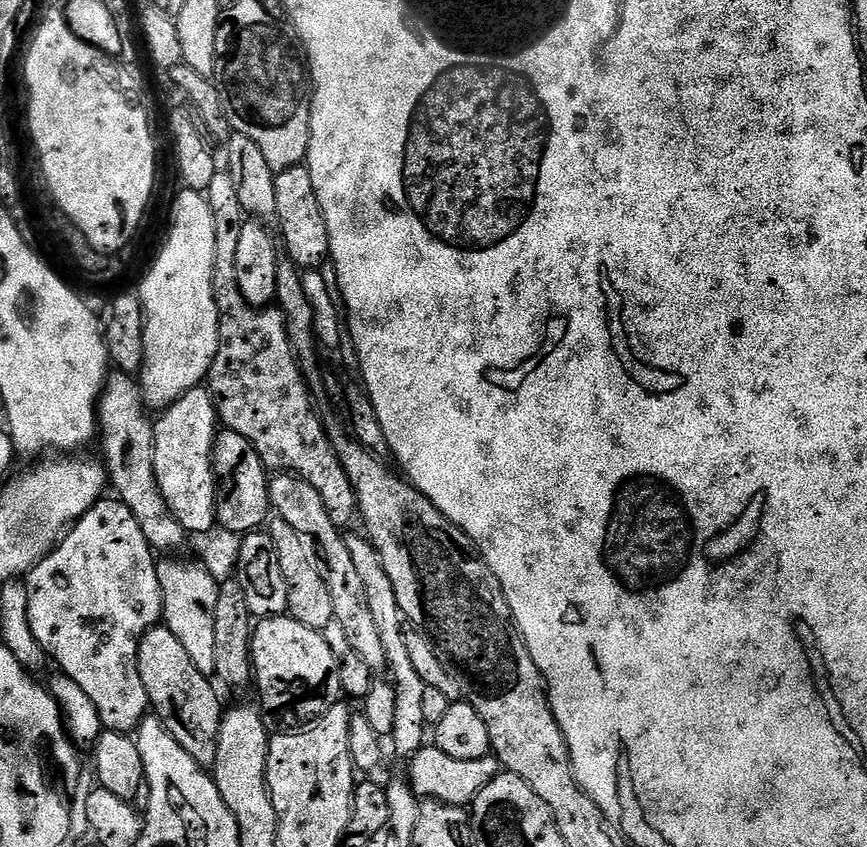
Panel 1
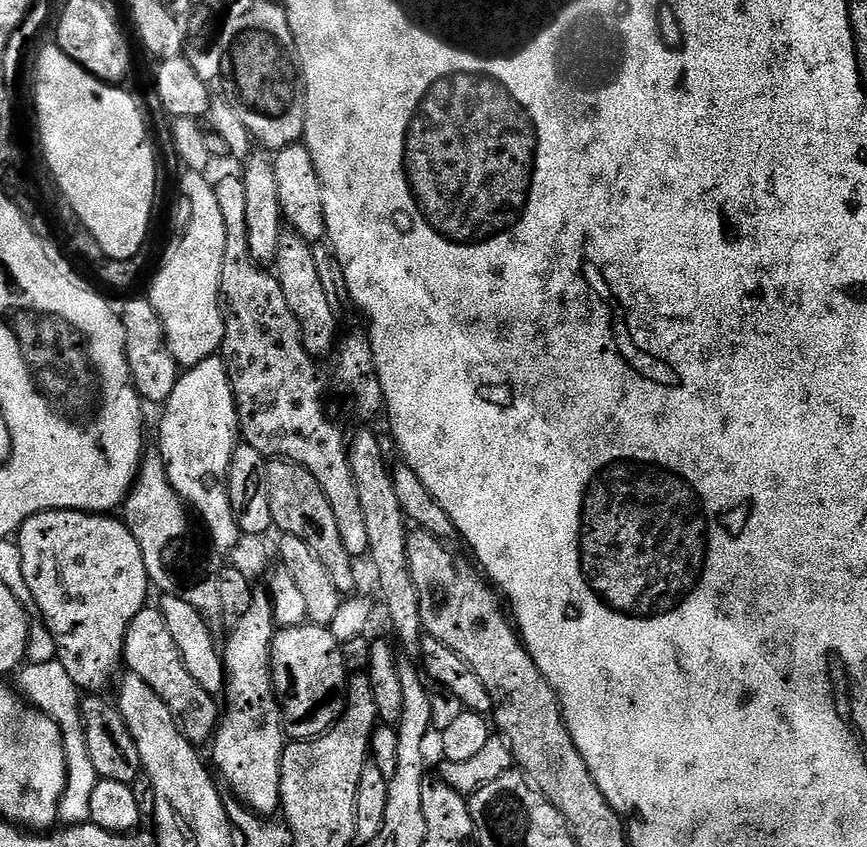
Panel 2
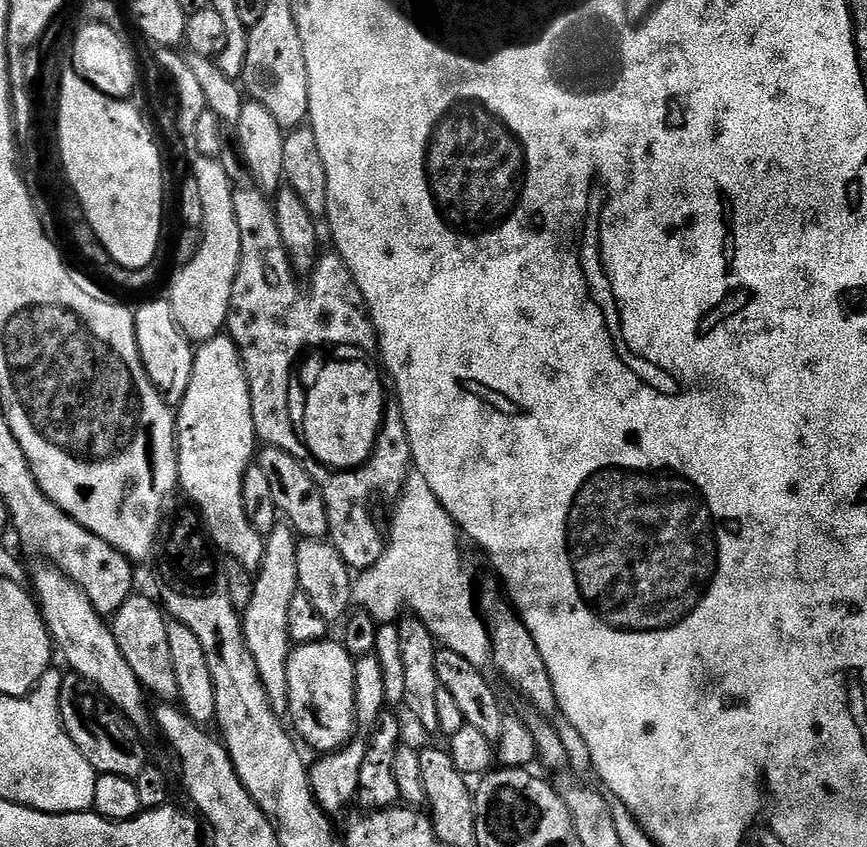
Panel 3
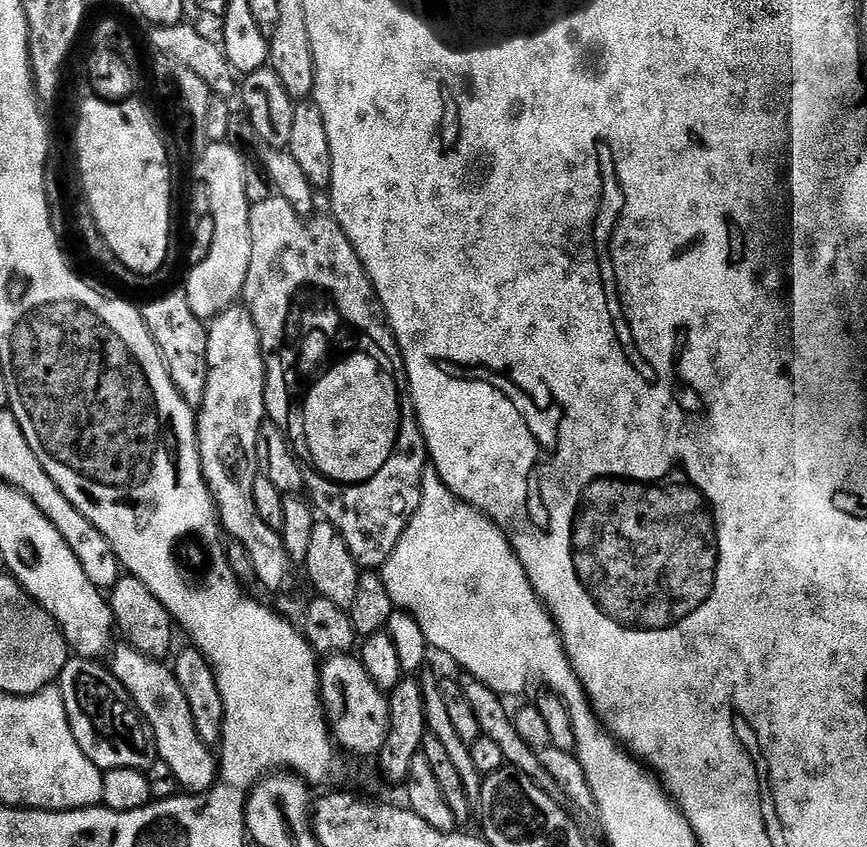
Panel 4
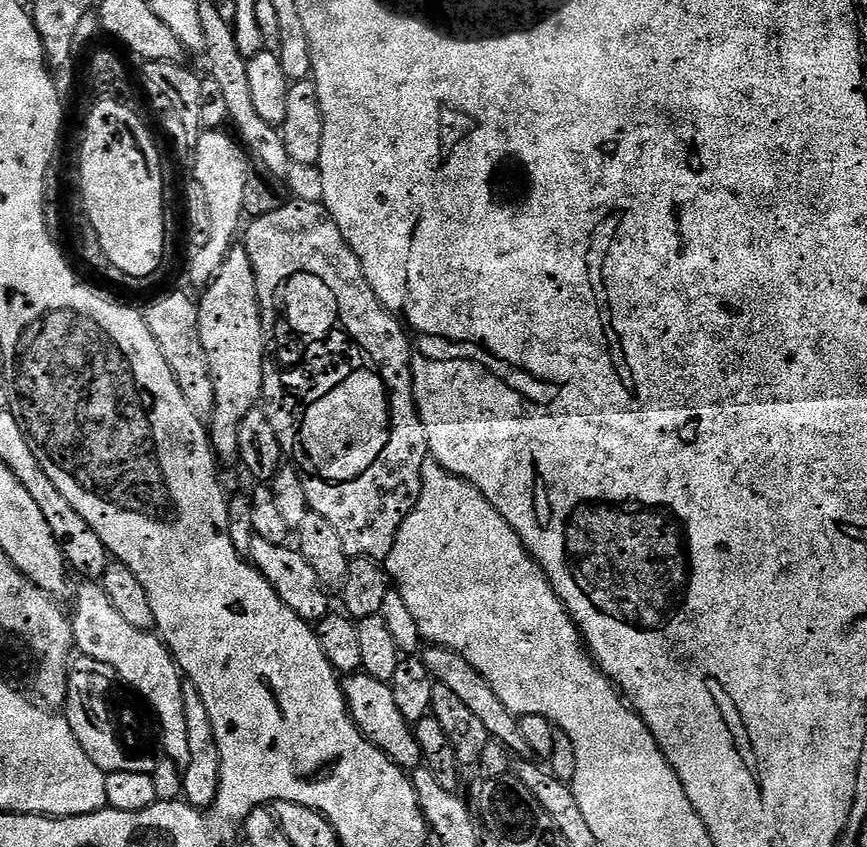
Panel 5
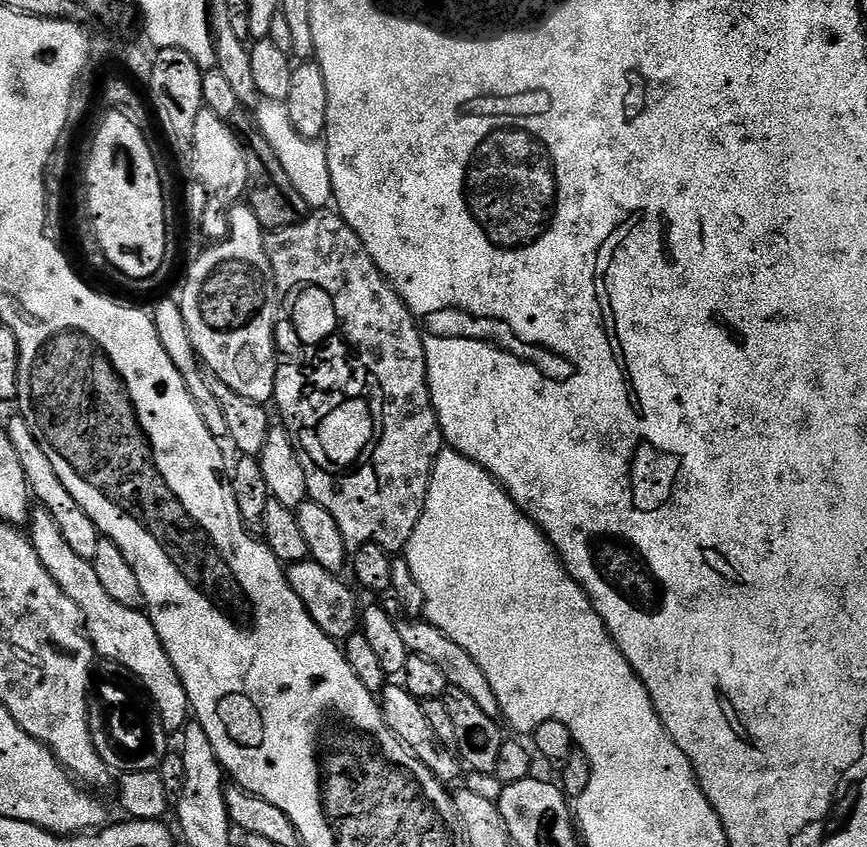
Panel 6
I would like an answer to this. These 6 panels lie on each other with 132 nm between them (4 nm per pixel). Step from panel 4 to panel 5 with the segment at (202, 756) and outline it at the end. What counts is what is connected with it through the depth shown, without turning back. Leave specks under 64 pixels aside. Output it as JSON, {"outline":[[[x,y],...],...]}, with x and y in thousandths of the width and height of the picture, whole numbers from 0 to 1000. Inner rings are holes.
{"outline":[[[111,687],[93,688],[88,699],[88,724],[82,724],[83,751],[93,776],[113,782],[122,782],[149,808],[185,849],[182,868],[190,894],[208,904],[219,900],[219,867],[215,864],[215,834],[212,832],[213,804],[208,785],[198,776],[198,766],[189,759],[179,745],[152,739],[136,725],[136,720]]]}

